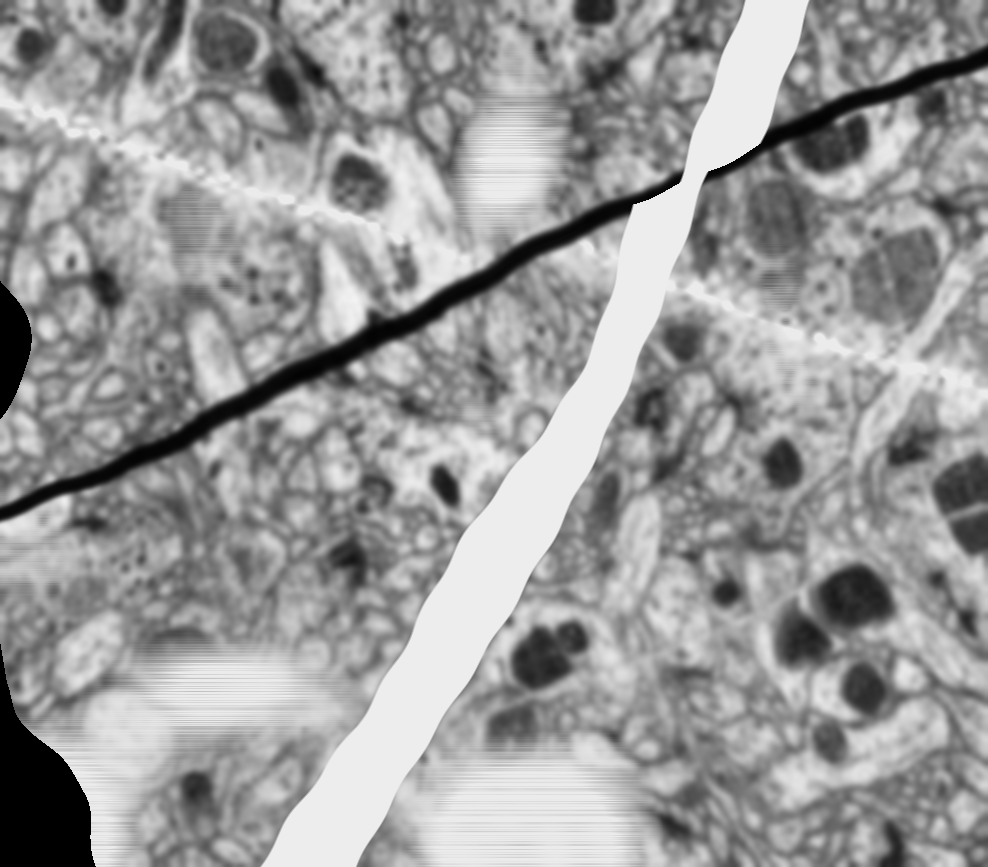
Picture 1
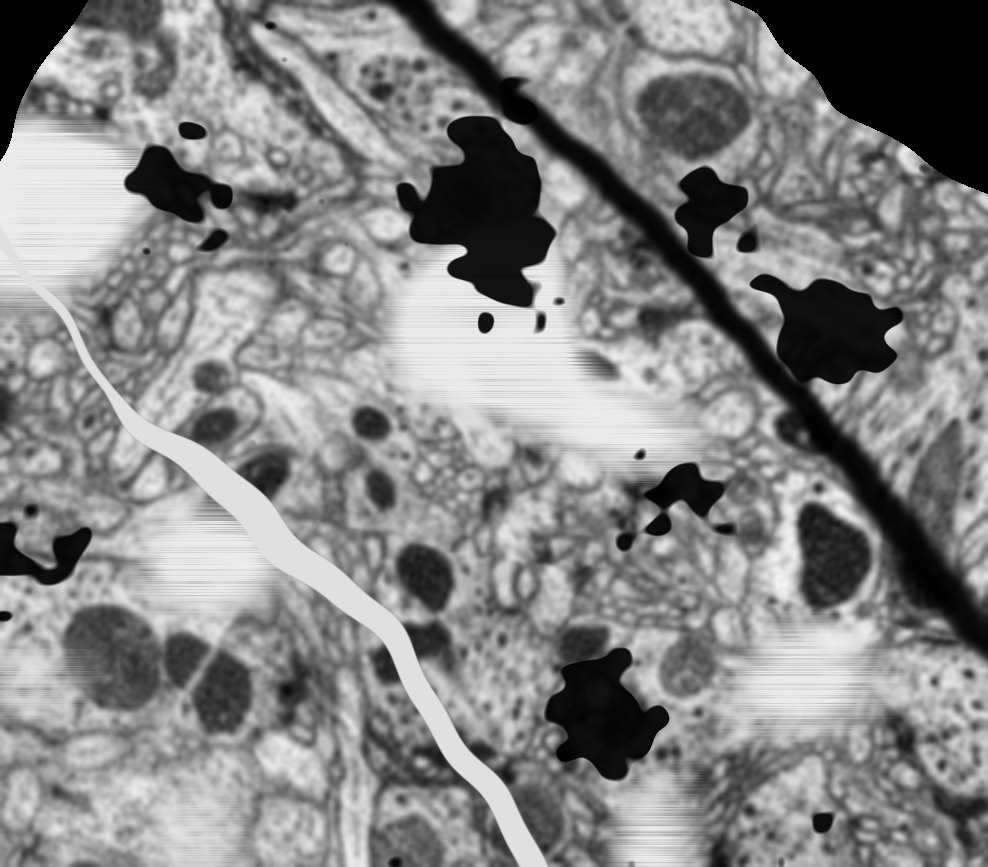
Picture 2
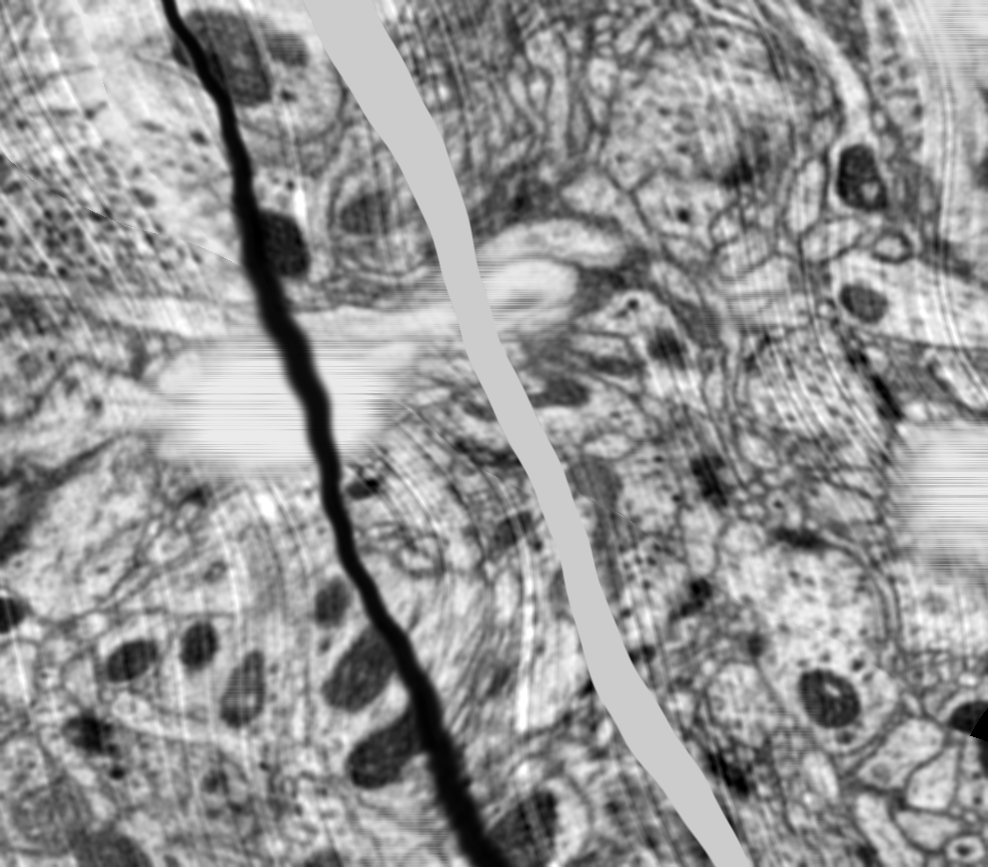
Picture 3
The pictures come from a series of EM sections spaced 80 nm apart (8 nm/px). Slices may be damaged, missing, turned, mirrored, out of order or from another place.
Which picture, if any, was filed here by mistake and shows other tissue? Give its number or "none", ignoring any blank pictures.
none

